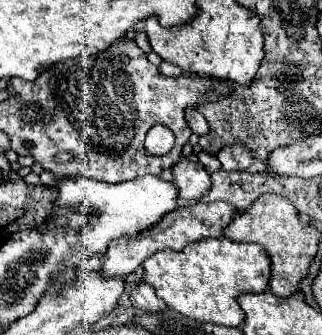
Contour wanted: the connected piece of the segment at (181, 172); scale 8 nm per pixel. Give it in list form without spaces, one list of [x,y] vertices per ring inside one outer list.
[[[180,158],[172,168],[174,186],[182,200],[198,200],[210,188],[210,174],[202,168],[200,162]]]

